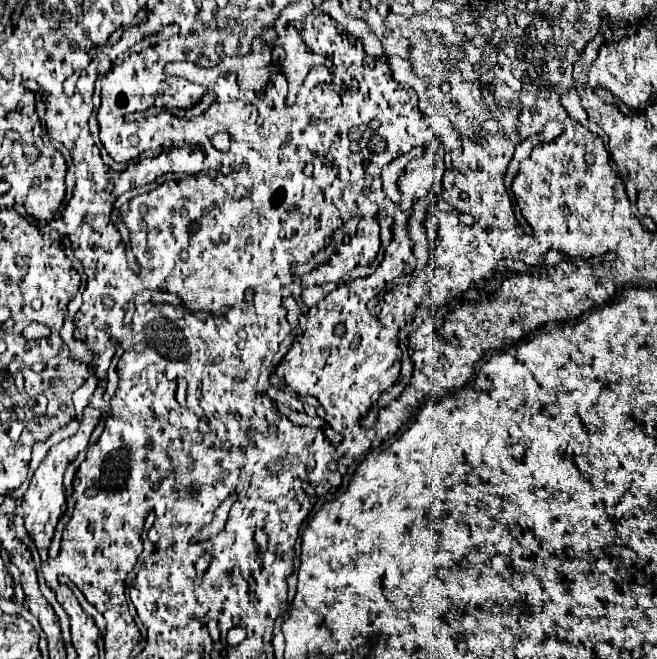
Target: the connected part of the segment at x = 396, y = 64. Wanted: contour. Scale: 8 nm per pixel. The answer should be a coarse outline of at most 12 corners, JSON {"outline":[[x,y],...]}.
{"outline":[[389,57],[393,79],[411,87],[411,63],[399,57]]}

